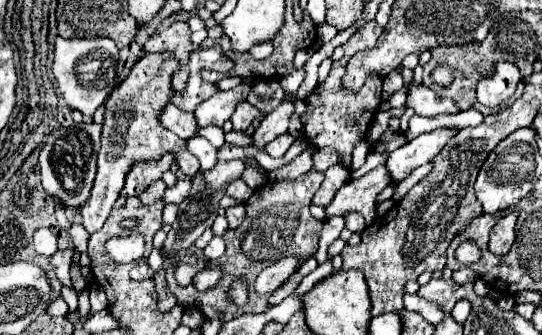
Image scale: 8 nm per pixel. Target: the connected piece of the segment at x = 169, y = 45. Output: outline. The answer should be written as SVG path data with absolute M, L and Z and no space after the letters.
M184 21L172 23L166 31L152 35L144 43L144 51L148 53L172 53L178 61L178 69L172 75L172 89L184 89L188 81L188 53L192 49L192 41L188 35L188 25Z

